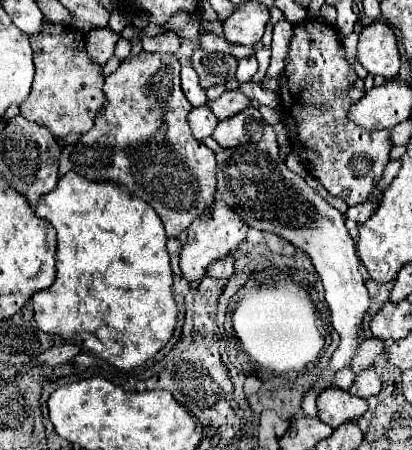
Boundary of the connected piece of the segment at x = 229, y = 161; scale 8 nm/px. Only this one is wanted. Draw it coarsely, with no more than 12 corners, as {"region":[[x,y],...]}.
{"region":[[271,124],[217,158],[217,200],[311,256],[351,364],[369,292],[343,214],[279,158]]}

